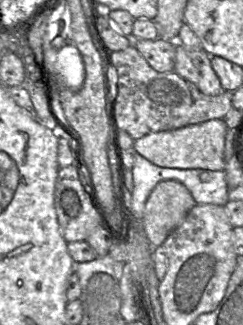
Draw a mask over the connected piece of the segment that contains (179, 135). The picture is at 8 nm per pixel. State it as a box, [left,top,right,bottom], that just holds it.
[133,119,227,170]

